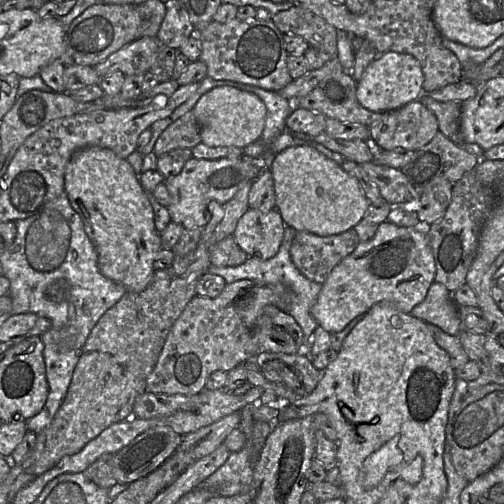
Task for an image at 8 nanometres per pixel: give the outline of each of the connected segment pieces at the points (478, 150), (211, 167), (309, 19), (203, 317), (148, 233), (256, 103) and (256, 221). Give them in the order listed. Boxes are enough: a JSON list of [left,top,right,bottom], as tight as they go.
[[419,94,484,159],[165,154,264,229],[271,6,337,57],[147,279,292,395],[64,146,162,291],[192,86,267,149],[233,208,285,259]]

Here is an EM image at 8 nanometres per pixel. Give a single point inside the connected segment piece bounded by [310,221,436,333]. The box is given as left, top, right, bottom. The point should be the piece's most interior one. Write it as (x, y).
(396, 265)

